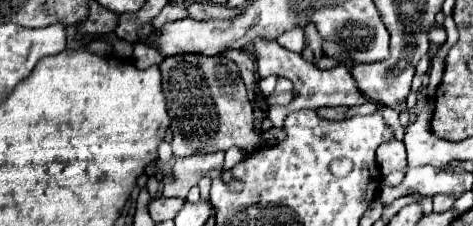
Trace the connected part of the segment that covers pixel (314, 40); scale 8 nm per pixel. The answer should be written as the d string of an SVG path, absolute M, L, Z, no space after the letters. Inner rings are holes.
M309 24L307 28L305 28L305 38L307 38L307 48L311 48L313 52L315 52L315 62L317 60L321 60L321 36L319 36L319 32L313 28L313 24Z

